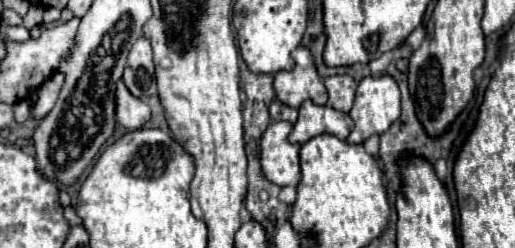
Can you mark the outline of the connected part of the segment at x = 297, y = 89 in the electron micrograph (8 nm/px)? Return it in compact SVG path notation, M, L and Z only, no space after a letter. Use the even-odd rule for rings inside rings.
M298 46L292 52L292 58L296 66L292 70L280 70L274 76L276 98L292 108L300 108L300 104L308 98L314 104L326 104L328 90L316 72L312 52L306 46Z

